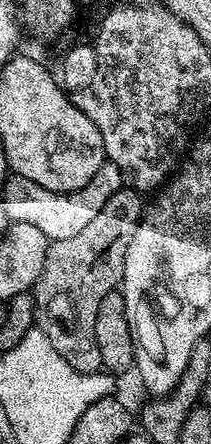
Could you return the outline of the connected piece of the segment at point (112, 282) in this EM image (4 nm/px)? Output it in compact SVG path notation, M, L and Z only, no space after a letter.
M132 189L116 191L111 197L111 201L107 201L107 205L103 205L103 209L99 209L99 214L81 232L75 233L71 237L52 240L47 249L47 257L43 261L43 273L39 273L37 285L31 292L35 305L37 306L36 330L42 331L47 337L47 341L51 341L51 345L55 345L55 353L59 353L59 357L63 357L63 361L67 361L67 365L71 365L71 369L75 369L84 375L90 375L91 373L102 370L101 358L99 357L99 345L95 342L95 316L99 313L99 304L102 303L103 297L107 297L107 293L116 291L121 286L123 265L127 261L127 248L131 246L131 237L135 237L135 229L141 223L141 216L143 214L143 203L141 207L141 199L142 196Z

